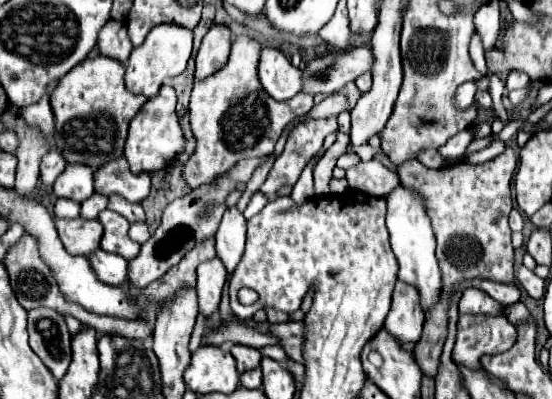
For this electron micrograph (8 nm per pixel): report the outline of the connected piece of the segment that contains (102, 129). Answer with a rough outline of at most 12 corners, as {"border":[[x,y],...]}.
{"border":[[97,55],[51,93],[57,149],[93,169],[123,155],[147,101]]}

